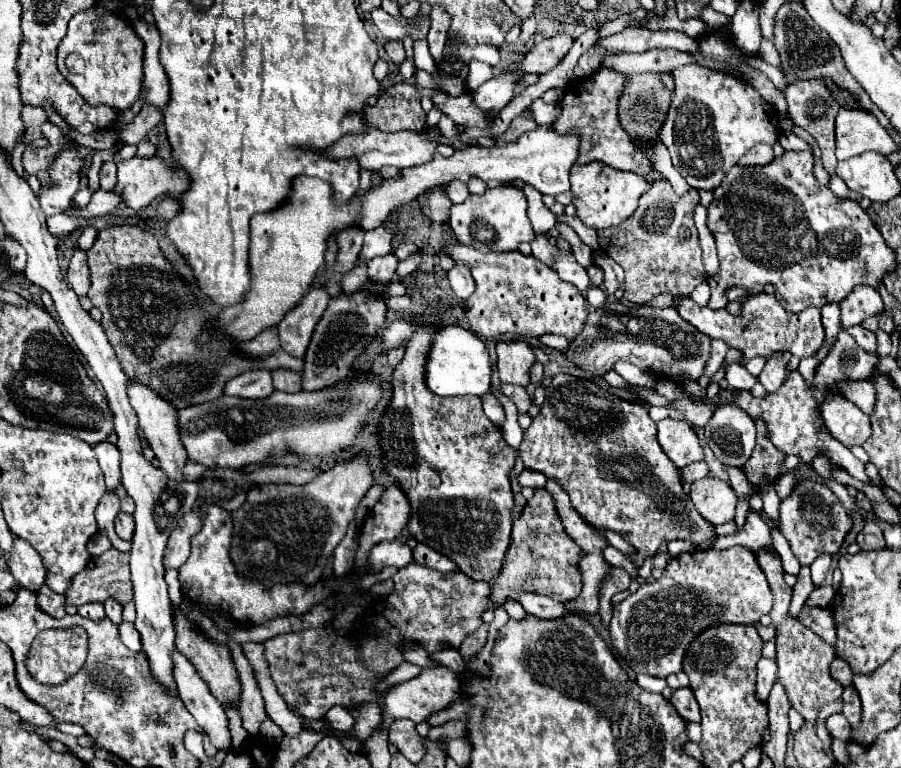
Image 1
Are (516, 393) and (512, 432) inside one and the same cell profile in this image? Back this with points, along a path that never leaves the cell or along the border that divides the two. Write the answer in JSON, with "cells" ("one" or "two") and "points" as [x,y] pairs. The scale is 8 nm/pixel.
{"cells":"two","points":[[502,393],[503,395],[506,395],[509,399],[511,399],[513,403],[515,403],[520,414]]}

